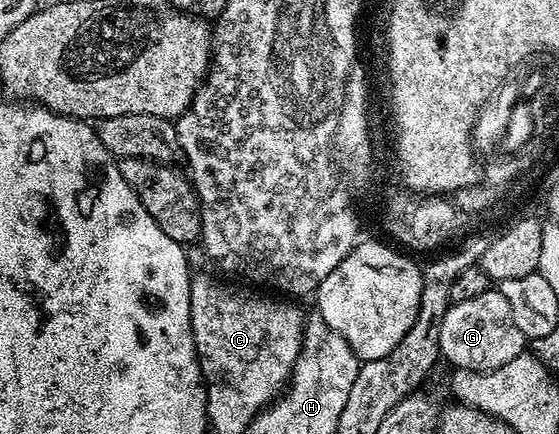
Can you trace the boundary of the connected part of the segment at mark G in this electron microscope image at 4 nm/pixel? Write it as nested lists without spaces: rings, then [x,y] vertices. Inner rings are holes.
[[[491,290],[479,294],[477,298],[468,298],[468,302],[451,304],[444,314],[444,322],[440,322],[441,359],[447,360],[454,368],[482,372],[496,370],[517,355],[525,353],[527,348],[526,335],[520,330],[520,326],[516,326],[516,322],[512,322],[512,309],[509,308],[508,298],[504,298],[501,290]]]

